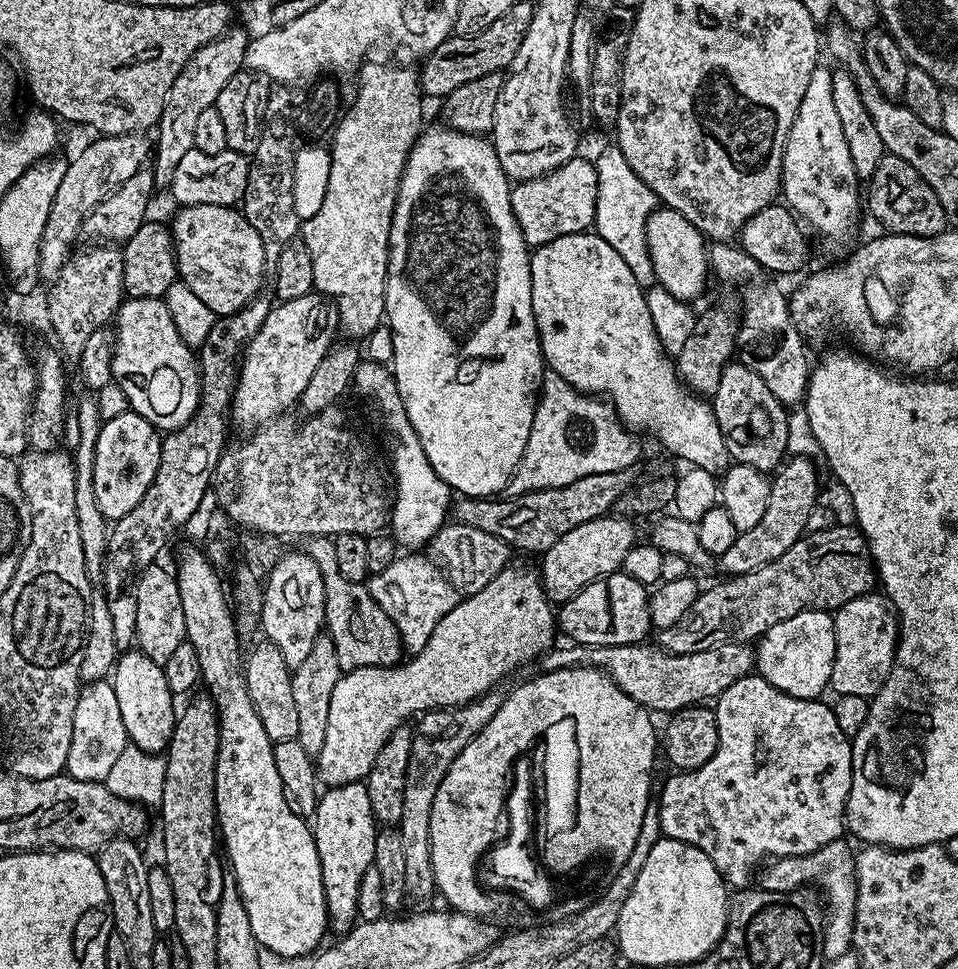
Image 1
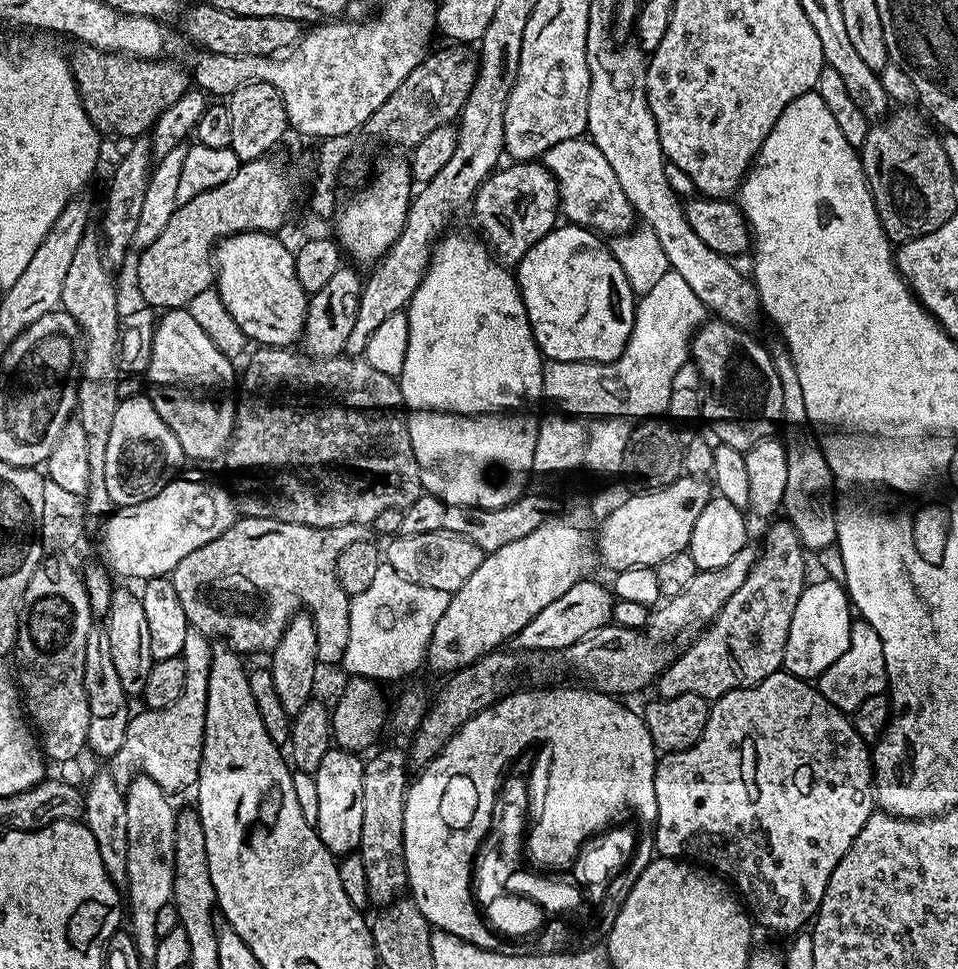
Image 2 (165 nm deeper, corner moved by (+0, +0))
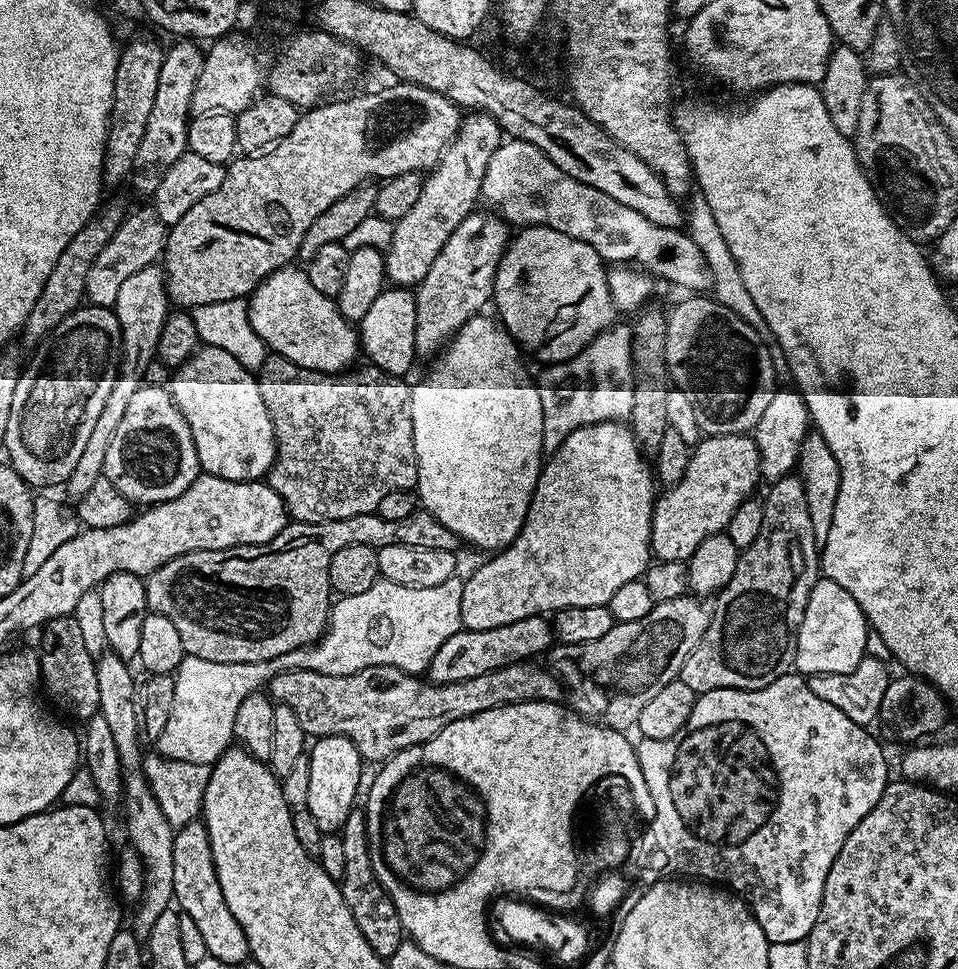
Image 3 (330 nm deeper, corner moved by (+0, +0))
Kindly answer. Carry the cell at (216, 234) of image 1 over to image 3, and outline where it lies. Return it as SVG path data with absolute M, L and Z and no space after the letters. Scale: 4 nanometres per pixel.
M285 266L274 270L252 291L248 300L250 326L254 326L258 338L262 338L275 355L284 356L290 362L315 372L343 373L357 363L355 362L356 352L358 354L357 329L341 314L335 299L326 294L318 294L318 290L314 290L314 285L310 282L307 271L303 267L296 267Z

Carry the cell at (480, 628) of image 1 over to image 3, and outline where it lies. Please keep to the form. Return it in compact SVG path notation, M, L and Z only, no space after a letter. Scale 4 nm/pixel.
M611 420L602 422L594 426L582 426L574 430L543 461L540 469L540 477L536 483L536 489L531 492L532 501L526 514L526 522L520 527L520 533L514 538L514 542L508 547L499 549L495 554L487 557L488 561L473 574L464 580L464 589L462 590L462 625L470 630L490 630L494 626L506 626L510 622L522 622L522 618L531 616L542 616L545 614L555 614L561 608L570 606L602 606L608 604L610 598L614 598L614 590L618 586L626 586L626 582L639 580L643 577L644 572L648 569L652 555L652 511L658 499L657 481L654 479L653 469L646 461L645 453L642 451L636 439L632 436L632 429L627 423Z

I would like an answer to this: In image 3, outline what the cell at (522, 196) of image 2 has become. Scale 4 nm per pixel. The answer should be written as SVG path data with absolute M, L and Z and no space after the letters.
M474 210L446 238L438 258L434 258L426 278L415 285L417 304L414 346L417 357L435 357L456 335L470 317L477 315L484 303L492 300L492 287L504 251L508 248L510 225L503 216L492 210Z

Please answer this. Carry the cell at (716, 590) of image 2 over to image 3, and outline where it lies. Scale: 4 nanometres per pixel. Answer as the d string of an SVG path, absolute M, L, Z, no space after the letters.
M692 594L670 598L670 602L653 603L650 614L646 614L646 618L638 618L638 622L613 623L612 629L603 638L598 638L598 642L553 647L546 660L549 660L547 663L551 671L560 677L566 689L567 703L573 712L579 712L605 728L628 730L635 725L638 714L642 714L642 709L657 696L662 686L678 679L686 658L690 658L694 646L698 646L702 634L706 634L711 617L712 604L707 599Z

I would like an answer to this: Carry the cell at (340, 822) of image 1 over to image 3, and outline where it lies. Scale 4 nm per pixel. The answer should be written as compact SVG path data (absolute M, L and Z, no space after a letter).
M322 736L311 745L306 759L310 766L310 794L307 808L314 814L314 822L318 822L318 830L325 834L336 834L343 829L346 818L357 807L356 795L361 795L360 764L362 757L360 751L354 746L352 740L344 736Z

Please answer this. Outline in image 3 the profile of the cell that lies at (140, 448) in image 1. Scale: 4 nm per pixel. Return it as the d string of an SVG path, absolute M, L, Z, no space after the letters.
M140 387L130 398L126 414L118 422L118 430L114 430L114 438L110 438L103 475L128 500L151 506L178 498L201 472L190 426L186 426L186 418L182 418L172 401L171 391L167 387Z

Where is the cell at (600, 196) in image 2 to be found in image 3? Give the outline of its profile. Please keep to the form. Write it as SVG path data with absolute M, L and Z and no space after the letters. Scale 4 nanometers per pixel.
M508 138L498 150L494 150L490 166L486 166L486 174L482 178L480 195L483 203L488 203L485 205L489 209L498 210L509 225L553 228L562 234L570 234L570 238L578 238L589 244L605 262L631 262L647 270L653 277L661 276L680 288L688 288L684 290L692 294L703 293L709 287L710 275L706 258L687 231L654 226L654 222L650 222L650 218L642 218L638 210L630 210L630 206L614 202L610 194L602 194L602 190L594 190L594 186L586 186L586 182L578 182L578 178L570 178L570 174L558 170L558 166L554 166L554 162L550 162L550 158L546 158L546 154L538 150L538 146L530 146L530 142Z

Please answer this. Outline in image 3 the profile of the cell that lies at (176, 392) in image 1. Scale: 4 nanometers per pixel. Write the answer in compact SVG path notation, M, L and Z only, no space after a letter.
M197 348L181 368L171 373L170 391L182 418L186 418L186 426L190 426L198 462L207 475L227 480L260 480L267 477L276 460L274 422L266 410L266 402L262 402L259 379L242 367L234 354L226 354L226 350L221 348Z

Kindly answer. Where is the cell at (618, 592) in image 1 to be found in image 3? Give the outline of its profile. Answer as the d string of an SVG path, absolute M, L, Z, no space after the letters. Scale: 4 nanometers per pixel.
M547 615L522 618L522 622L510 622L490 630L464 628L438 646L438 654L434 654L426 669L426 676L434 684L466 682L466 678L478 678L478 674L490 674L490 670L498 670L502 666L523 664L533 658L543 657L553 644L554 633Z

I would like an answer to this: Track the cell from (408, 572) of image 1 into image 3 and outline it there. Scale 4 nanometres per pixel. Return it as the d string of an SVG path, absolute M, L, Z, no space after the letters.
M459 575L451 576L442 586L433 588L415 588L398 586L398 582L379 579L370 590L362 594L339 597L332 605L328 618L328 627L319 641L298 650L288 651L266 662L206 662L206 658L185 655L175 670L174 706L162 734L154 741L157 753L166 759L178 759L181 762L194 762L213 765L216 759L234 744L234 718L238 706L251 692L261 691L278 674L294 670L314 670L318 674L354 674L370 666L394 666L404 672L423 673L430 666L438 646L446 642L462 628L462 590L464 580Z

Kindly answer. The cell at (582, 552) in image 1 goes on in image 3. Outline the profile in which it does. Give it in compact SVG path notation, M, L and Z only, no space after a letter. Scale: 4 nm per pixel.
M739 432L738 434L722 434L721 436L704 436L700 443L692 449L692 457L690 458L690 466L686 466L686 474L682 474L682 482L675 484L673 488L667 489L657 499L654 510L652 511L652 555L656 560L682 560L687 562L694 554L698 546L706 538L712 535L723 533L727 529L730 518L734 518L734 514L738 510L738 506L743 500L749 499L753 495L752 492L756 488L756 483L761 483L760 475L760 455L758 454L758 446L755 439L751 435Z

